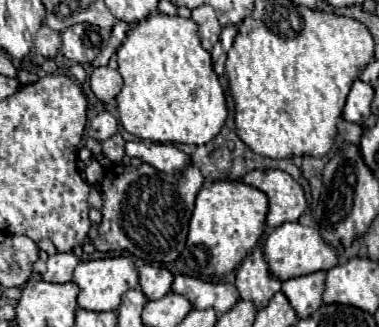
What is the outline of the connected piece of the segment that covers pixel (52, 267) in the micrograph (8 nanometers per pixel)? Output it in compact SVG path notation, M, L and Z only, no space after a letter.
M56 253L48 259L48 269L42 275L48 283L68 283L72 281L72 271L78 265L78 259L72 253Z

